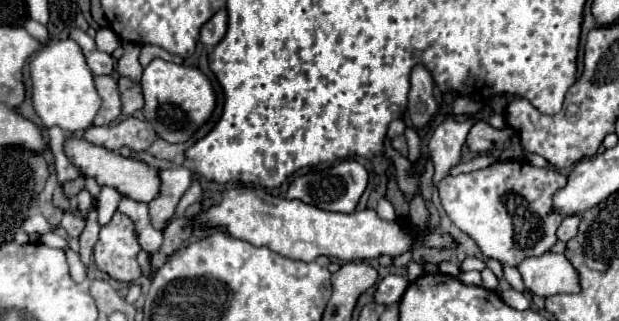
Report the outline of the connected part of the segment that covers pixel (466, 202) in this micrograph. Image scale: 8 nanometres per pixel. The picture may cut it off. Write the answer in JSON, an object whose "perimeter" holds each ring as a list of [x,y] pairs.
{"perimeter":[[[499,161],[493,167],[471,171],[467,175],[457,177],[445,177],[441,179],[439,197],[441,203],[449,215],[449,219],[467,233],[481,249],[481,253],[489,259],[497,259],[503,265],[519,267],[519,263],[527,257],[539,257],[553,249],[557,243],[557,229],[563,221],[563,215],[555,211],[553,207],[553,195],[557,189],[563,189],[567,185],[567,175],[561,175],[559,171],[545,167],[545,169],[533,169],[529,161]]]}

